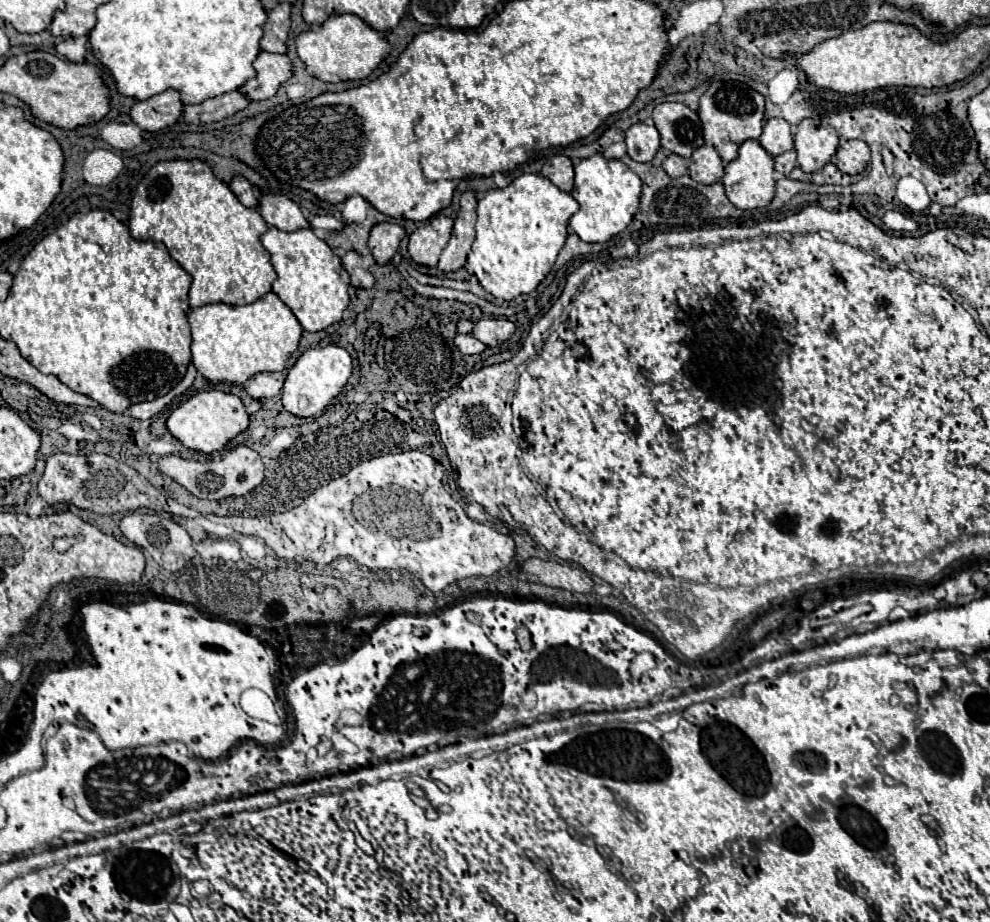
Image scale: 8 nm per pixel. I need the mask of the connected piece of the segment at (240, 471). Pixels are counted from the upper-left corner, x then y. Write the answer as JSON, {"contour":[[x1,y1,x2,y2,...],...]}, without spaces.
{"contour":[[245,444,229,450,219,460,207,460,207,462,185,460,181,456,163,456,159,460,159,470,163,474,171,476,181,486,185,486,193,496,207,498,207,500,221,500,221,498,229,498,229,496,245,496,247,492,257,488,265,478,265,474,263,474,265,464,263,464,261,456]]}

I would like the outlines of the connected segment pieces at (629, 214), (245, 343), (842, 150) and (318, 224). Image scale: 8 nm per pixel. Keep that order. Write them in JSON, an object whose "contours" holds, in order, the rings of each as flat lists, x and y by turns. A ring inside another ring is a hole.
{"contours":[[[595,154,575,164,575,188,571,196,579,202,579,212,569,220,569,226,583,242,607,242,611,236,623,232,639,208,641,178,621,160]],[[275,292,253,304,205,304,191,308,191,354,197,372,211,382,247,382,259,372,283,370,301,340,301,324]],[[843,140,835,154,835,166,845,174,859,174,869,158,869,146,863,140]],[[311,216,311,228,323,228,323,230,341,230,345,224,339,222,333,216]]]}

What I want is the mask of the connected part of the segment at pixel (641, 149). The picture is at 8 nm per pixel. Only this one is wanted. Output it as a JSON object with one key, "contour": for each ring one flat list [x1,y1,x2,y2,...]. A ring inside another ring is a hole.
{"contour":[[633,124,625,132,625,144,627,144,627,154,635,162,649,162,661,148,659,144,659,132,653,124]]}

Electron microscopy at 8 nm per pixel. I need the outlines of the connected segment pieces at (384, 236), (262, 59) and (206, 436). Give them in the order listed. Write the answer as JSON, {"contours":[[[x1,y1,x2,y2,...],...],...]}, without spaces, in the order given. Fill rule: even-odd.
{"contours":[[[379,222,371,228,369,250,373,252,377,264,387,264,393,258,403,236,405,236,405,230,403,230,401,224]],[[261,52,253,66,257,70,257,76,241,86,241,90,251,100,267,100,275,96,277,88,293,76,293,62,287,54]],[[205,390,189,398,185,404,181,404,177,410,171,412,167,418,169,432,187,448,199,450,199,452,217,452,221,450,229,440,233,440,237,434,241,434,249,426,249,414,241,402,239,396,219,392,219,390]]]}

